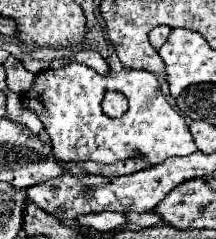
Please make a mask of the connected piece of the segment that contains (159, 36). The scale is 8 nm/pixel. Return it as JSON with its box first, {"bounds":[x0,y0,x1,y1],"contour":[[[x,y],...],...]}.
{"bounds":[149,25,169,49],"contour":[[[161,25],[161,27],[155,27],[151,33],[149,33],[149,43],[155,47],[155,49],[159,49],[165,41],[167,41],[167,35],[169,35],[169,27],[165,27],[165,25]]]}

